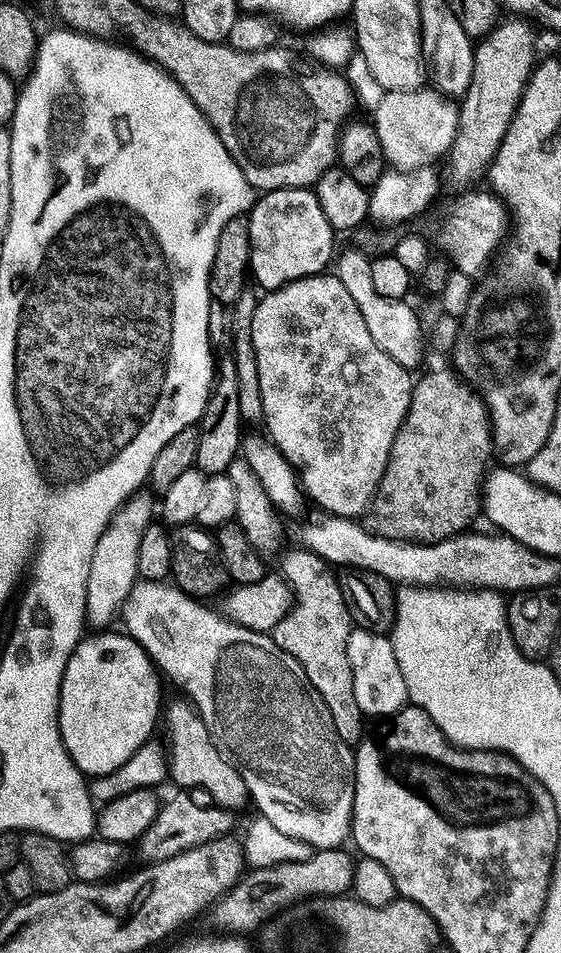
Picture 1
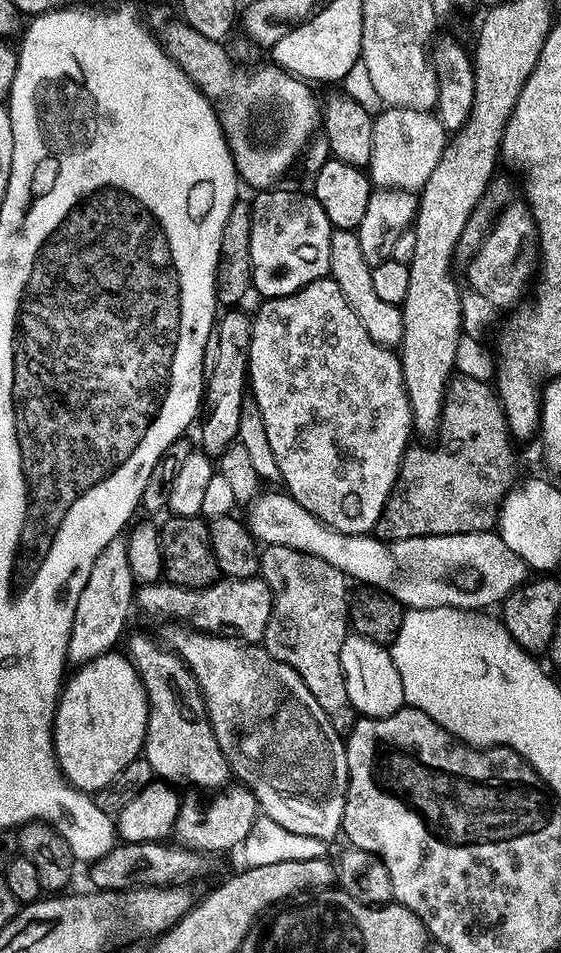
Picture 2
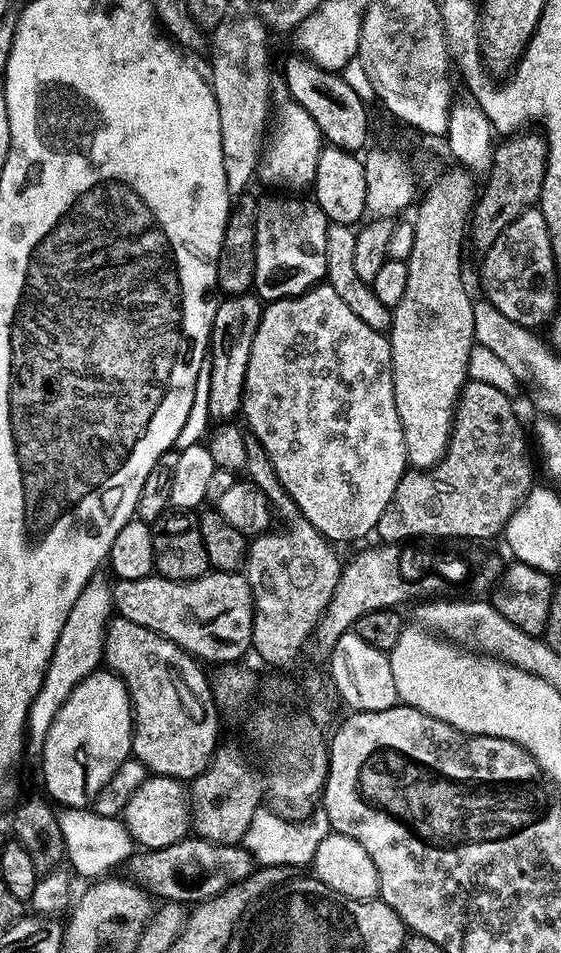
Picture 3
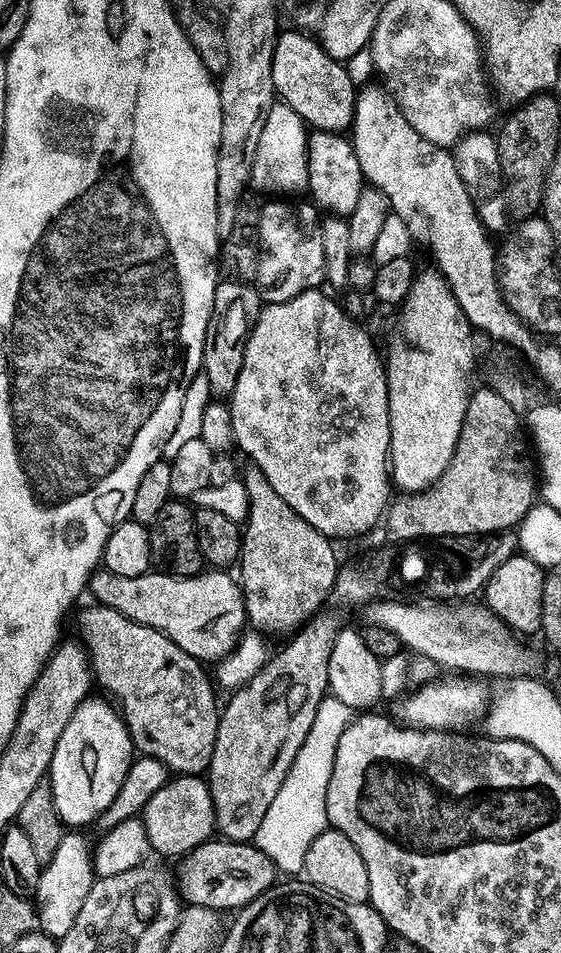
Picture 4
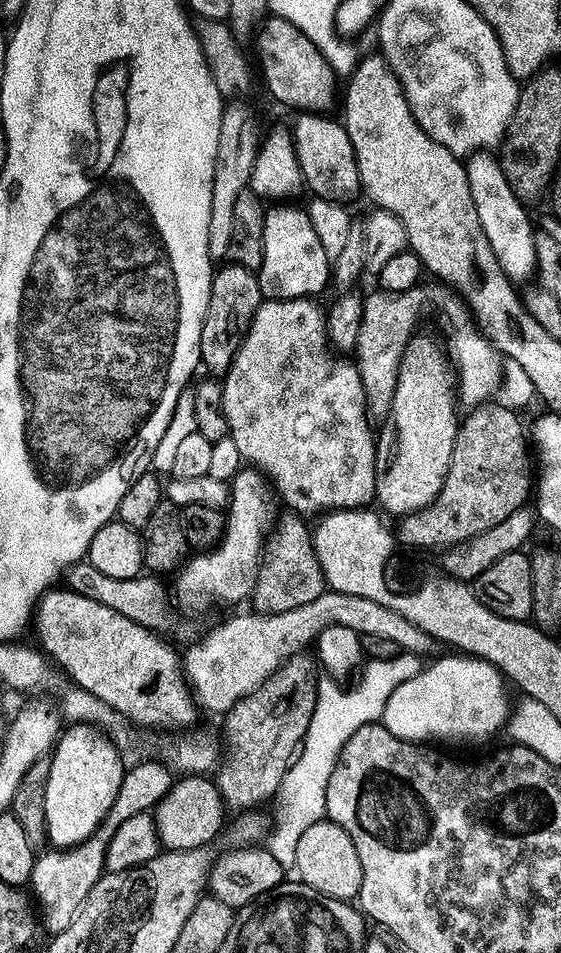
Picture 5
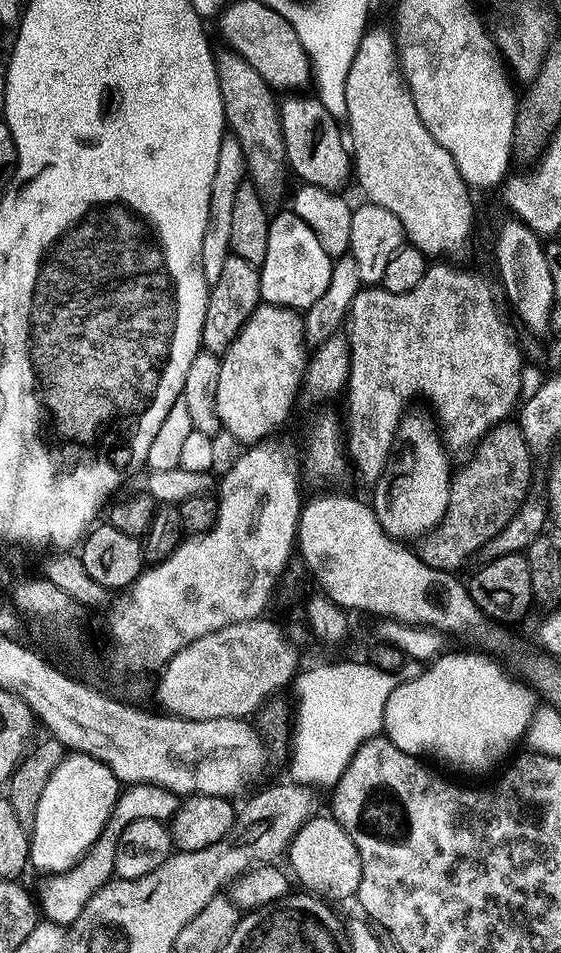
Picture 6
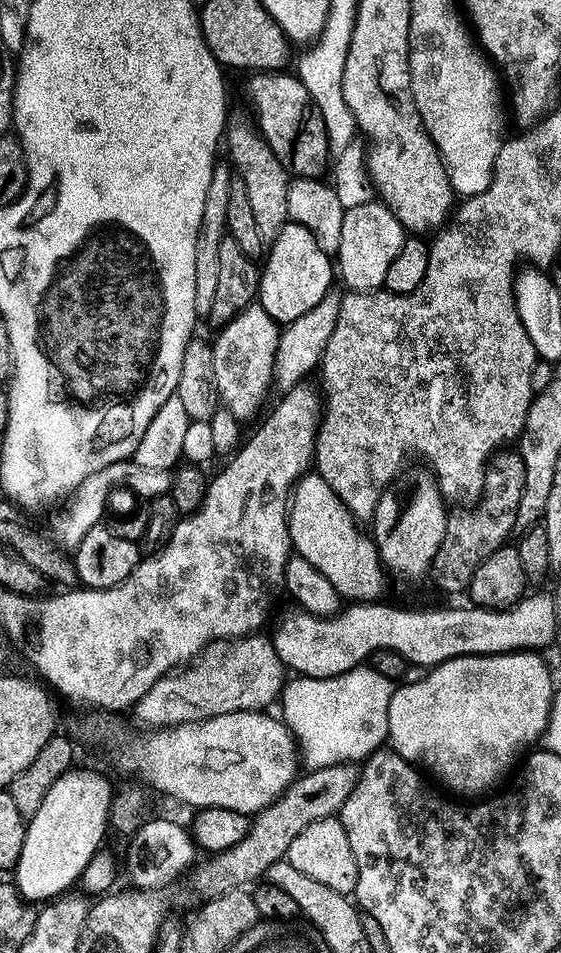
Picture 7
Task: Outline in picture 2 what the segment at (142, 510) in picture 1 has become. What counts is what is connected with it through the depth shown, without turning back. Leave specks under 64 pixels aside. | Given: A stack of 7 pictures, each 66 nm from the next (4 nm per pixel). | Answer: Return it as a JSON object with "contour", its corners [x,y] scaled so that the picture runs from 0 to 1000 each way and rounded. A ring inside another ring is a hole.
{"contour":[[[219,566],[198,567],[168,586],[160,607],[146,623],[139,623],[139,636],[132,636],[132,653],[125,657],[119,696],[128,699],[159,697],[185,684],[201,683],[221,663],[221,654],[239,641],[239,610],[232,602],[232,590],[225,586],[226,570]]]}

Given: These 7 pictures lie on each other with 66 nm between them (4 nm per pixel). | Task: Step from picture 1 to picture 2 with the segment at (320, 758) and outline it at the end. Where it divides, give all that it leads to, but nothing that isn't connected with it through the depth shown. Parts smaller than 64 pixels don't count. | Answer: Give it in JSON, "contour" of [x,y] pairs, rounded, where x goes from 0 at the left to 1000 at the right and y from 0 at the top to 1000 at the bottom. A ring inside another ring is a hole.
{"contour":[[[337,657],[307,658],[314,659],[296,660],[292,663],[294,669],[291,668],[291,671],[296,673],[298,679],[314,684],[330,694],[351,714],[358,728],[364,729],[365,741],[371,743],[373,758],[378,759],[380,768],[387,772],[389,783],[398,785],[412,809],[421,814],[428,813],[430,816],[426,817],[456,835],[462,851],[469,855],[480,856],[488,863],[496,863],[496,867],[517,871],[524,875],[567,879],[579,884],[590,884],[599,876],[604,878],[610,873],[613,847],[617,846],[617,833],[620,832],[620,801],[617,800],[617,787],[613,786],[617,776],[608,769],[595,766],[595,762],[588,762],[588,753],[581,753],[581,745],[574,745],[574,741],[567,741],[560,728],[553,728],[545,716],[538,716],[531,703],[524,703],[510,695],[488,692],[462,675],[437,675],[435,672],[415,669],[406,665],[373,665],[349,662],[348,659]]]}

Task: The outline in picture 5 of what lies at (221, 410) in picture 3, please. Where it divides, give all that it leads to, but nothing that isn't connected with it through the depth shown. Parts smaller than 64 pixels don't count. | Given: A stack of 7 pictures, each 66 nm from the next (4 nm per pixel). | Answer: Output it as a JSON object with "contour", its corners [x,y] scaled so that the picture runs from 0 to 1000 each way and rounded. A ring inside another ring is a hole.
{"contour":[[[406,275],[383,282],[374,300],[374,317],[367,321],[367,329],[360,338],[360,355],[357,356],[357,382],[371,385],[380,396],[398,396],[424,371],[431,359],[449,341],[449,335],[463,324],[463,291],[455,285],[431,279]]]}

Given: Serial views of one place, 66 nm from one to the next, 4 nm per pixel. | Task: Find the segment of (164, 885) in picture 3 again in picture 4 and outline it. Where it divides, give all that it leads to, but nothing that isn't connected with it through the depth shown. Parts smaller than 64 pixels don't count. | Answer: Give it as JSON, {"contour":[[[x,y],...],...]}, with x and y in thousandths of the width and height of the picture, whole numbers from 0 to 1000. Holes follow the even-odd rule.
{"contour":[[[376,879],[321,898],[317,906],[321,908],[310,911],[310,927],[330,950],[426,955],[496,923],[488,905],[481,905],[481,900],[474,900],[474,896],[449,884]]]}

